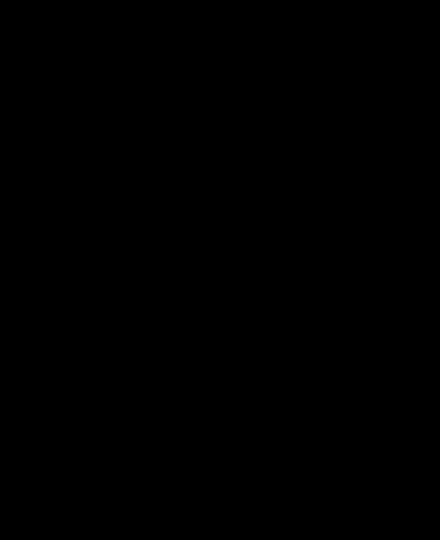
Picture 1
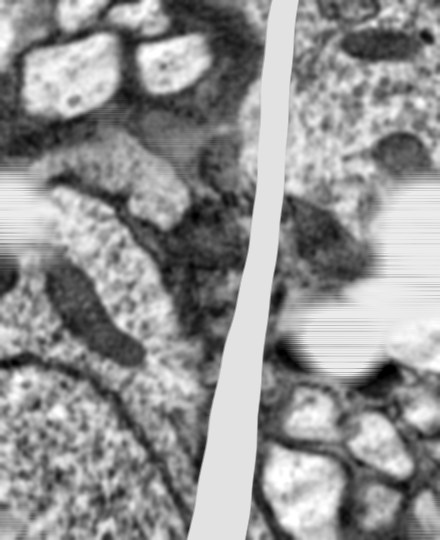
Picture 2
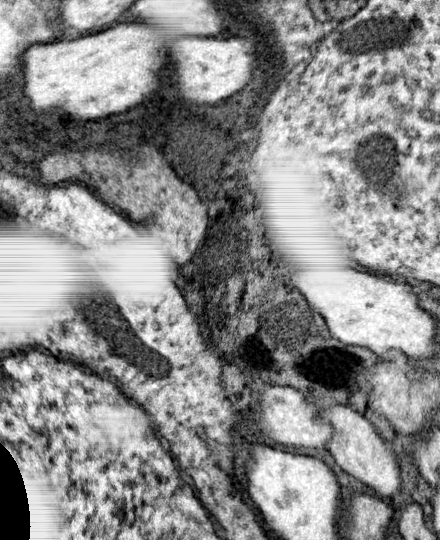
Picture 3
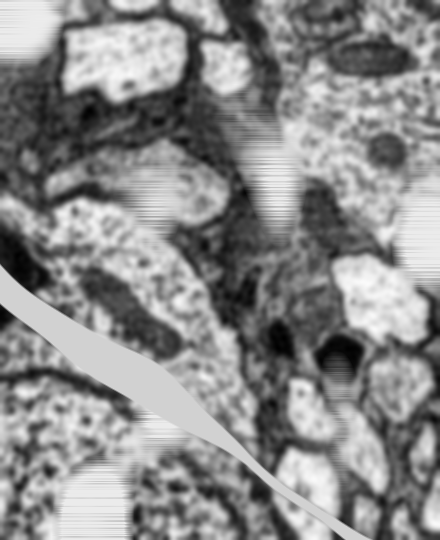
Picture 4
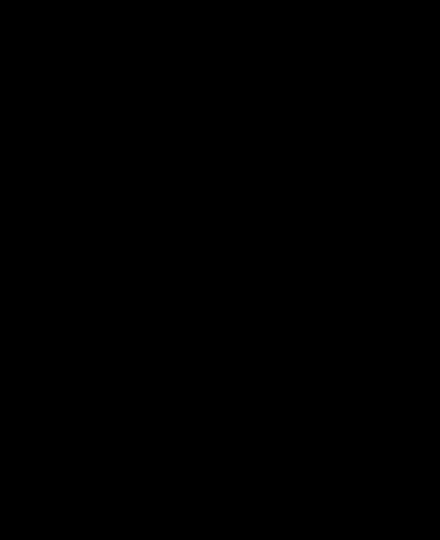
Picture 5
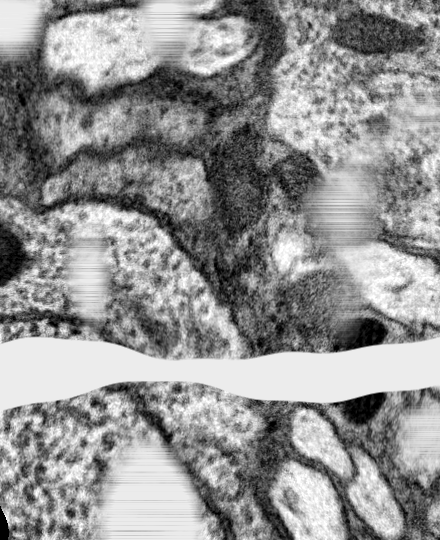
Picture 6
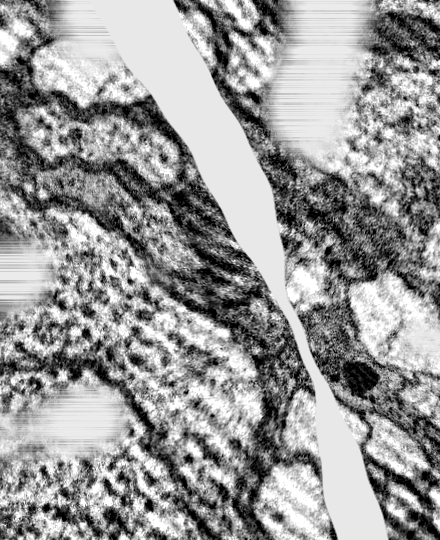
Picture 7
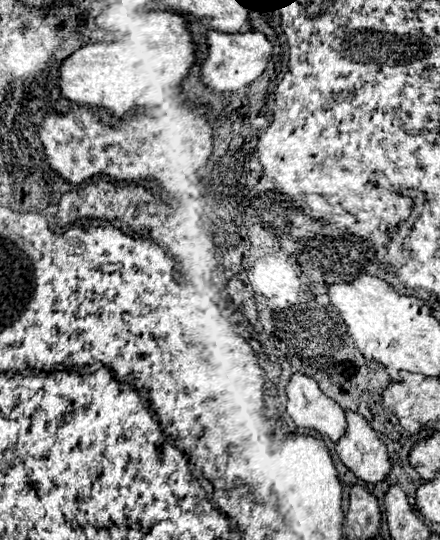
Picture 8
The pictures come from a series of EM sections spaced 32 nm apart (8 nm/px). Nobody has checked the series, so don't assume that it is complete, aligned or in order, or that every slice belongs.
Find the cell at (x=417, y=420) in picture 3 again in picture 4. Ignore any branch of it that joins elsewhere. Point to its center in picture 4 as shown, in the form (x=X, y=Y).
(x=400, y=397)

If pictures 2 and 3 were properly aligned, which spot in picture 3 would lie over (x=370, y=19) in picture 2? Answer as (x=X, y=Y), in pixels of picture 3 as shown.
(x=361, y=12)

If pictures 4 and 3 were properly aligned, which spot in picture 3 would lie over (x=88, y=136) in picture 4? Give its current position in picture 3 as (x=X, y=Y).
(x=73, y=139)

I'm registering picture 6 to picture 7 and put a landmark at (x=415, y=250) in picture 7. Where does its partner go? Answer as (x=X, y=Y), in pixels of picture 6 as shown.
(x=401, y=228)

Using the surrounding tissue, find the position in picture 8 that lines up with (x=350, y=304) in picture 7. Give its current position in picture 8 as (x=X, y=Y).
(x=331, y=301)

